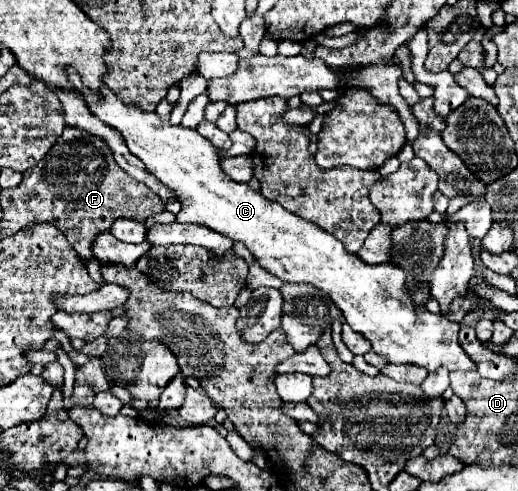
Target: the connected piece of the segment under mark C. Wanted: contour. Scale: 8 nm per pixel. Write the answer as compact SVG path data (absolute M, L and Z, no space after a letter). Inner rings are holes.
M68 69L68 79L84 95L90 111L106 125L118 129L132 155L180 197L182 211L176 215L178 223L202 223L246 245L268 273L290 283L310 283L322 289L344 313L346 323L362 333L372 343L374 353L386 357L390 363L412 363L426 371L438 367L446 367L448 371L476 371L476 363L460 347L458 323L418 305L406 289L404 271L390 263L362 263L358 255L348 253L330 233L292 215L280 203L268 201L246 183L236 183L226 177L220 169L216 149L196 129L184 129L182 125L172 125L168 119L160 119L156 113L128 107L106 85L96 95L80 83L80 75L74 69Z

